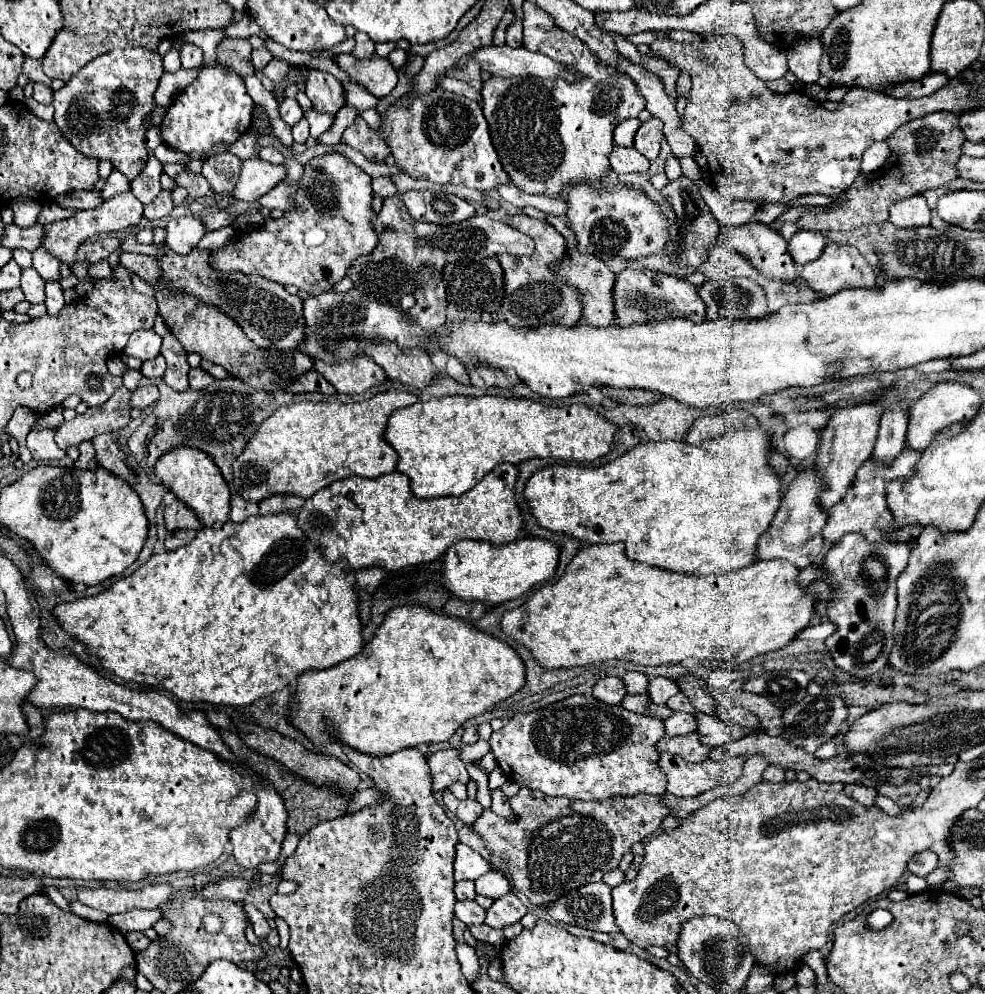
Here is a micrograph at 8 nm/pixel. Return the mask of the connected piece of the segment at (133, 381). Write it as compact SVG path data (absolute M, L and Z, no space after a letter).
M125 369L123 373L123 385L133 391L137 385L139 385L139 379L141 379L141 371L135 371L135 369Z

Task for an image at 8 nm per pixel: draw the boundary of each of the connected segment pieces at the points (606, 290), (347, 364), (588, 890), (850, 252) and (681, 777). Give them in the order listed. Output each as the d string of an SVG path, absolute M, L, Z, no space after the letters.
M575 249L575 251L569 251L565 255L565 259L561 261L561 265L557 269L561 269L561 279L565 279L567 283L579 287L581 299L583 299L583 319L587 323L591 323L595 327L609 327L617 319L615 311L613 311L613 281L615 281L615 273L599 257L581 255Z
M357 357L353 361L343 361L337 365L325 365L315 361L315 369L345 395L361 395L371 387L387 381L387 373L369 357Z
M589 883L569 895L561 897L547 909L549 917L563 925L577 925L603 933L617 933L619 927L613 921L611 887L601 883Z
M829 243L823 249L819 259L803 265L801 267L801 277L819 297L829 297L829 295L833 295L841 289L873 289L873 287L877 287L873 269L865 261L865 257L855 247L839 245L839 243Z
M661 755L661 759L659 759L659 767L667 773L667 793L677 795L677 797L695 797L717 785L735 783L737 777L741 775L743 763L745 763L745 759L739 759L739 757L725 757L721 761L705 759L701 763L687 763L685 759L675 757L675 755Z

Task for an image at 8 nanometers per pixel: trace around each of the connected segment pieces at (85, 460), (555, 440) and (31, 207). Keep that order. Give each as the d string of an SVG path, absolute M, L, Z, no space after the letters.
M85 441L79 445L79 459L77 459L77 467L87 467L95 457L95 449L93 449L93 443L91 441Z
M483 395L483 397L441 397L441 399L429 399L429 401L417 401L415 405L409 405L405 409L397 409L391 417L389 417L389 427L385 429L385 441L389 441L389 445L397 451L399 459L395 465L395 471L403 473L409 477L409 485L411 491L417 495L417 499L433 499L433 497L447 497L447 495L461 495L465 491L469 491L473 485L479 483L479 479L483 475L487 475L491 469L495 469L501 463L521 463L527 459L543 459L543 457L553 457L553 459L563 459L563 461L595 461L603 455L607 455L611 451L613 445L613 435L615 435L615 425L607 423L603 417L599 417L597 413L593 413L587 405L577 403L571 407L555 407L555 405L543 405L539 401L531 401L531 399L505 399L505 397L493 397L493 395Z
M13 199L9 203L13 209L13 223L19 227L31 227L37 221L41 205L35 199Z

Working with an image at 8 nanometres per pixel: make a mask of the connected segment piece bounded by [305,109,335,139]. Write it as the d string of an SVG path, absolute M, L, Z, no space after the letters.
M311 109L311 111L305 115L305 119L307 119L309 125L311 125L311 137L317 139L321 133L325 133L325 131L329 131L329 129L333 127L335 115L331 115L331 113L319 113L319 111Z

